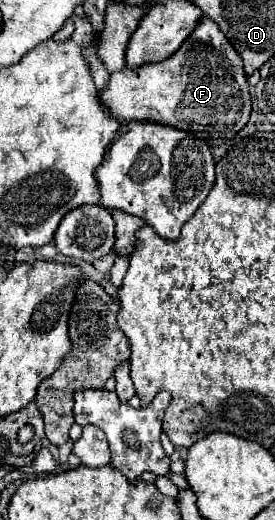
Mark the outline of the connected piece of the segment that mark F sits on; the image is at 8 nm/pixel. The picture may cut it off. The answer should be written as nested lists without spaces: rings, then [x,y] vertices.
[[[208,16],[198,22],[170,58],[134,70],[124,67],[110,74],[108,86],[100,90],[100,102],[122,124],[130,120],[168,124],[196,134],[208,146],[220,146],[234,138],[248,122],[252,108],[242,60]]]

